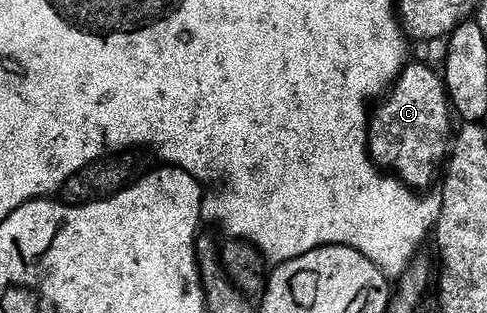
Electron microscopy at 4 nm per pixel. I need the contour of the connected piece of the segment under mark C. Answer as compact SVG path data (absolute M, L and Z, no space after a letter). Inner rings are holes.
M408 63L369 116L367 150L376 168L412 190L427 188L434 180L436 183L453 139L451 116L453 120L453 109L447 99L447 85L443 83L442 75L423 64Z

